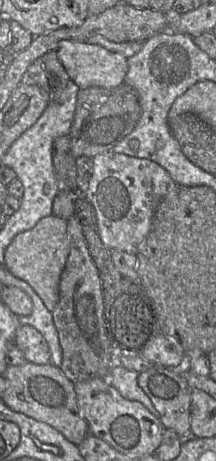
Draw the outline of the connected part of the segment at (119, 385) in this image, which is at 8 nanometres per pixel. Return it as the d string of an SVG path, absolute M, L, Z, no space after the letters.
M115 364L109 376L109 383L126 399L138 401L152 414L159 418L159 413L153 406L150 398L138 385L138 374L128 370L121 364Z

